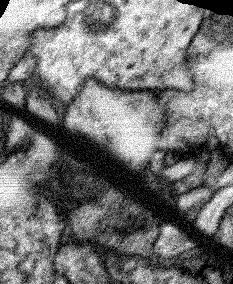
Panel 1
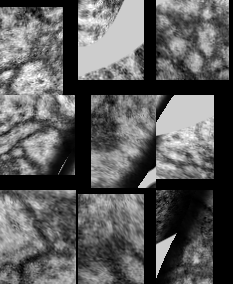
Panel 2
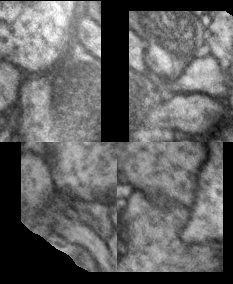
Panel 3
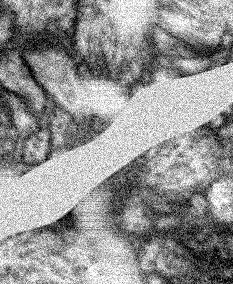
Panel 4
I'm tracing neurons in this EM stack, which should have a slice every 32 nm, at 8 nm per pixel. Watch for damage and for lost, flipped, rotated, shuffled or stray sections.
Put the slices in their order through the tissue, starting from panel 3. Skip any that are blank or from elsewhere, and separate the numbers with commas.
3, 1, 4, 2

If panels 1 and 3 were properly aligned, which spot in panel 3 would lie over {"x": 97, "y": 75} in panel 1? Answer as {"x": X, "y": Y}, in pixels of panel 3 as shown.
{"x": 208, "y": 160}

